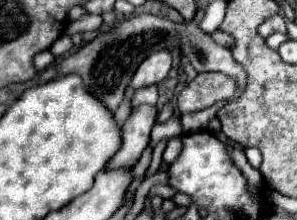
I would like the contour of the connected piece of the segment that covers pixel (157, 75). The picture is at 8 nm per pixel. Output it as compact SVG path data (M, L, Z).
M161 51L161 53L153 53L149 55L137 69L137 73L133 75L133 81L131 81L131 87L137 91L137 89L143 89L143 87L149 87L149 85L159 85L167 73L171 69L171 55L167 51Z

